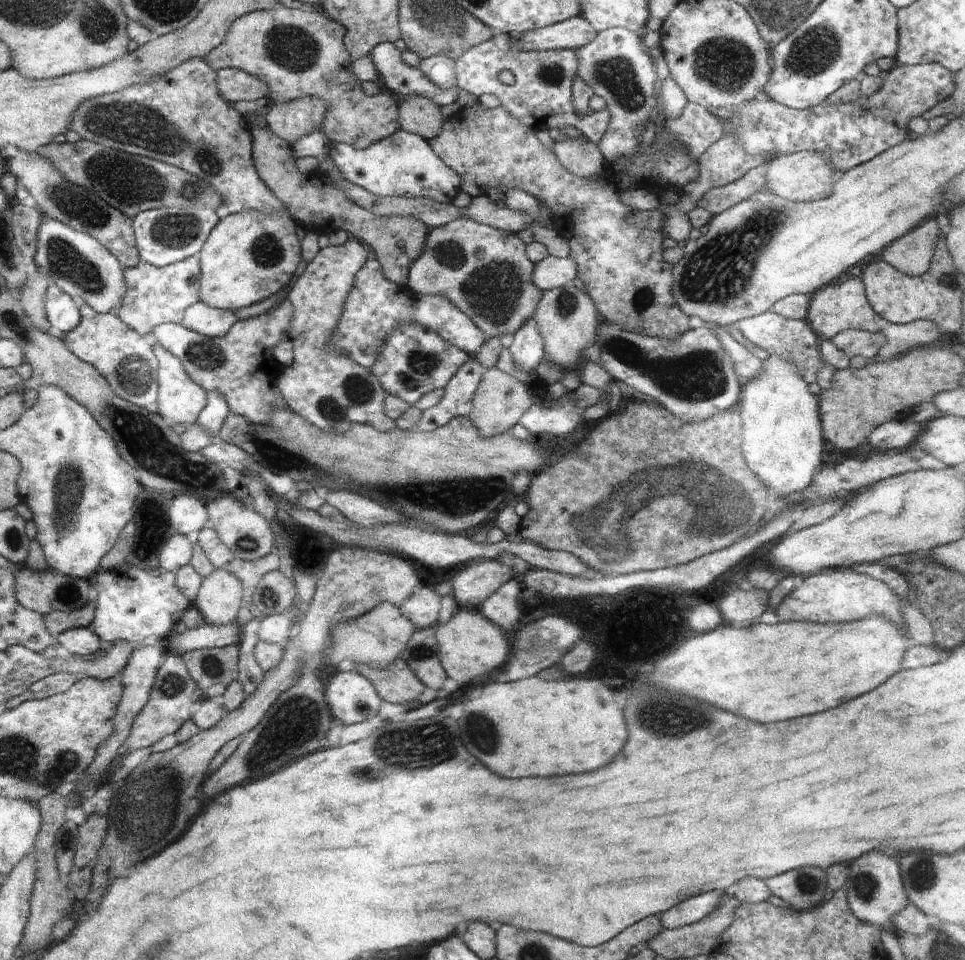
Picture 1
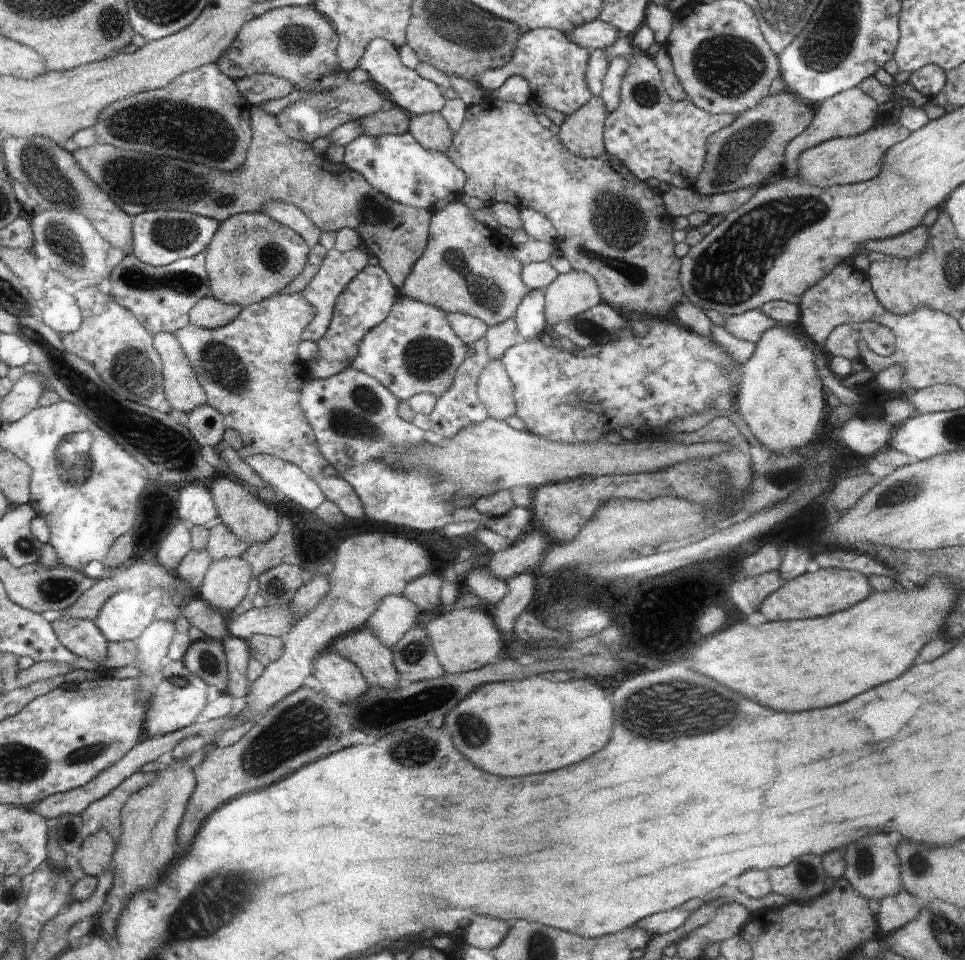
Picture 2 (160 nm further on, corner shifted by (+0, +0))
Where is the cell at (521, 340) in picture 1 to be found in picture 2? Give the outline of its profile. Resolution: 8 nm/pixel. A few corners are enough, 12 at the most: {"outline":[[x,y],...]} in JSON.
{"outline":[[532,290],[514,316],[524,340],[547,331],[545,295]]}

